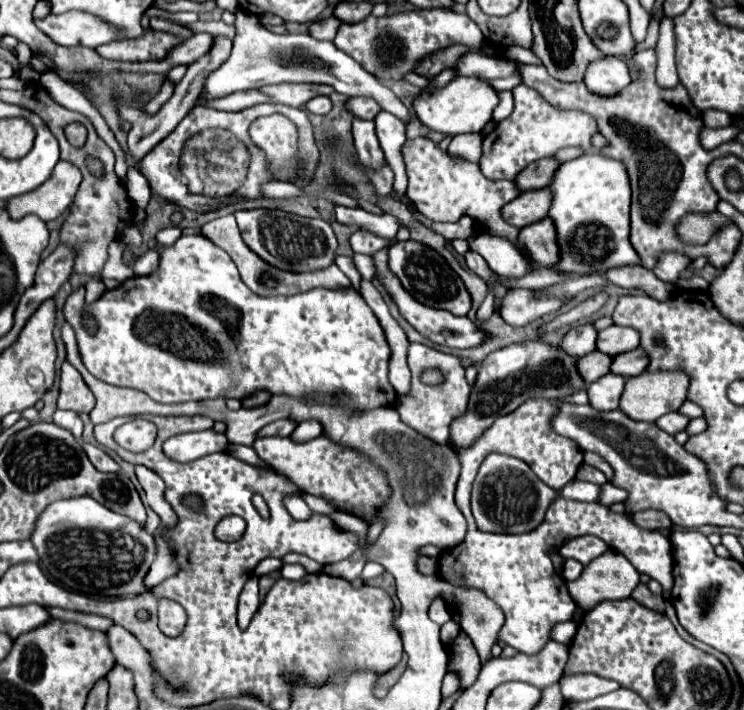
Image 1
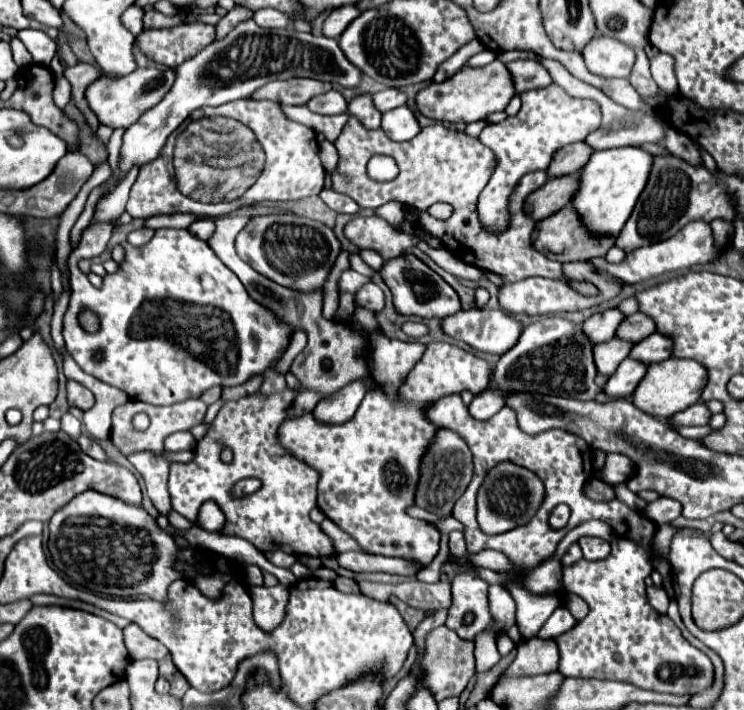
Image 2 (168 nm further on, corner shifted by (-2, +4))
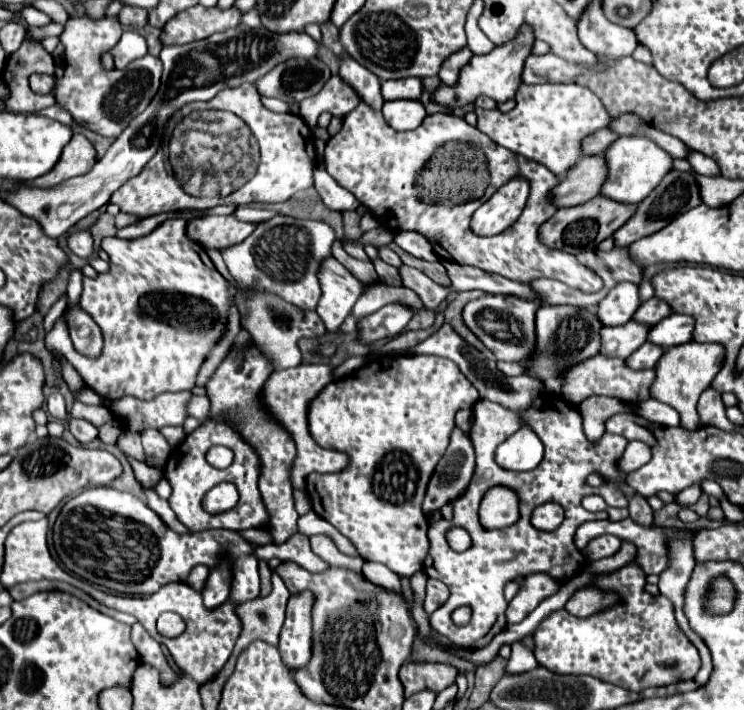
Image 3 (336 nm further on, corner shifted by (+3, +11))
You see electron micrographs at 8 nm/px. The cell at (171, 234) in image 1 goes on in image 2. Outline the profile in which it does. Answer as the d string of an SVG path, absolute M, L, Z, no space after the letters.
M173 214L173 216L155 216L147 218L145 226L159 230L159 228L189 228L191 222L195 222L199 216L193 214Z

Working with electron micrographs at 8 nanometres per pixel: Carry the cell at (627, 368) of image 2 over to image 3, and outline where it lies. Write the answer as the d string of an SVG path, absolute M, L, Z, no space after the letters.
M644 343L636 353L632 353L626 363L630 369L654 369L658 359L662 357L664 349L660 349L660 345L652 345L652 343Z

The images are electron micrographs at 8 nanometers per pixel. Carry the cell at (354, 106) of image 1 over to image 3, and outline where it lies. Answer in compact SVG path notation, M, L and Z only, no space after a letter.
M408 77L400 81L384 81L382 83L382 95L386 101L392 99L420 99L422 95L422 81L418 77Z

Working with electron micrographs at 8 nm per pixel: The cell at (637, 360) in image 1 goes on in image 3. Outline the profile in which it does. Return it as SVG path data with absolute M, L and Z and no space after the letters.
M672 313L670 317L662 319L652 327L648 333L648 341L662 345L662 347L674 347L692 341L692 329L694 329L694 317Z

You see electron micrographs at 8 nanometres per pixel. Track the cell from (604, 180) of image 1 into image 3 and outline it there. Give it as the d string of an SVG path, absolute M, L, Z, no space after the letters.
M644 135L618 137L608 147L606 161L608 161L608 179L602 187L602 195L620 203L644 201L644 197L648 197L656 189L656 185L660 183L660 177L664 177L664 173L672 169L672 157Z

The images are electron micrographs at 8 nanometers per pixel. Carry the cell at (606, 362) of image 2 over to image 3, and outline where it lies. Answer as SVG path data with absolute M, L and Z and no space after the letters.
M628 321L618 327L604 327L602 329L602 349L600 353L606 357L620 357L628 359L642 343L648 339L650 325L640 321Z

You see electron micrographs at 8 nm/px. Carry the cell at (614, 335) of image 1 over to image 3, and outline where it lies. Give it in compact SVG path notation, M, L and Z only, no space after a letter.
M652 297L650 301L642 303L642 307L634 313L634 319L646 325L656 325L658 321L662 321L664 317L668 317L672 313L672 309L668 309L666 301L660 301L658 297Z

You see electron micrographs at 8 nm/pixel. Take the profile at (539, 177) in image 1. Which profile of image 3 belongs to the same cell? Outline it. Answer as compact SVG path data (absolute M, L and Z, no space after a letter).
M604 127L604 129L588 135L582 145L584 155L602 155L608 149L608 145L612 145L614 139L618 139L618 135L610 127Z

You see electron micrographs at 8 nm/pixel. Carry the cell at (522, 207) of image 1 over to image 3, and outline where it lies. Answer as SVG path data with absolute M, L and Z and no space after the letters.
M588 155L578 161L576 167L554 187L554 203L560 207L584 205L600 195L600 185L608 175L604 155Z

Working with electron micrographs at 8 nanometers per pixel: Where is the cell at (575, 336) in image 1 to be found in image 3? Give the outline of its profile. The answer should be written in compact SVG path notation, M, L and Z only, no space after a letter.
M620 283L608 293L608 297L598 305L596 315L604 325L624 325L632 319L636 309L642 305L638 285Z

